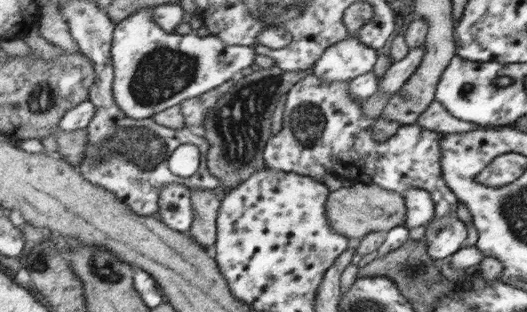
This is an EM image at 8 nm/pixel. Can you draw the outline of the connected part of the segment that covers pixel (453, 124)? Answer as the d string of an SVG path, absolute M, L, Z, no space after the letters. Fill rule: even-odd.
M437 99L422 116L419 116L416 123L425 129L435 130L441 134L467 133L477 127L473 122L463 121L450 115L449 111Z

